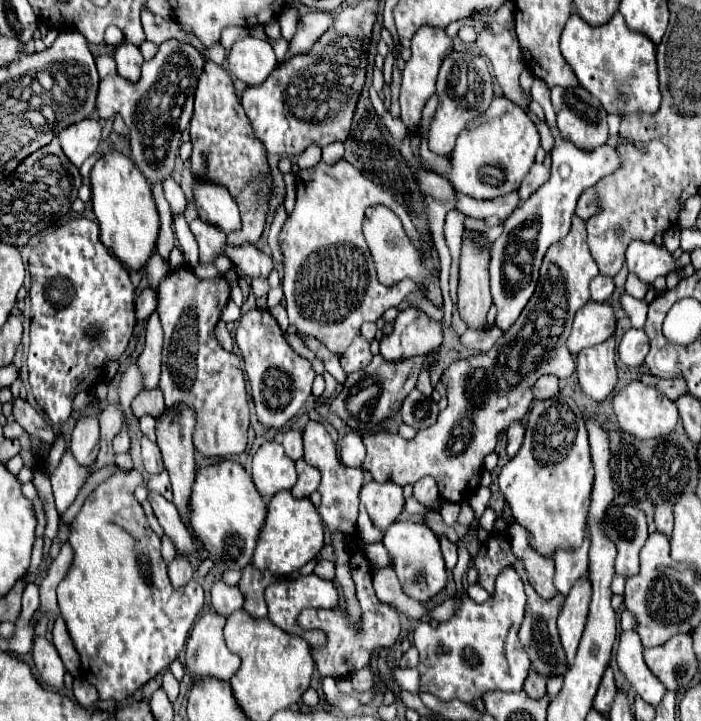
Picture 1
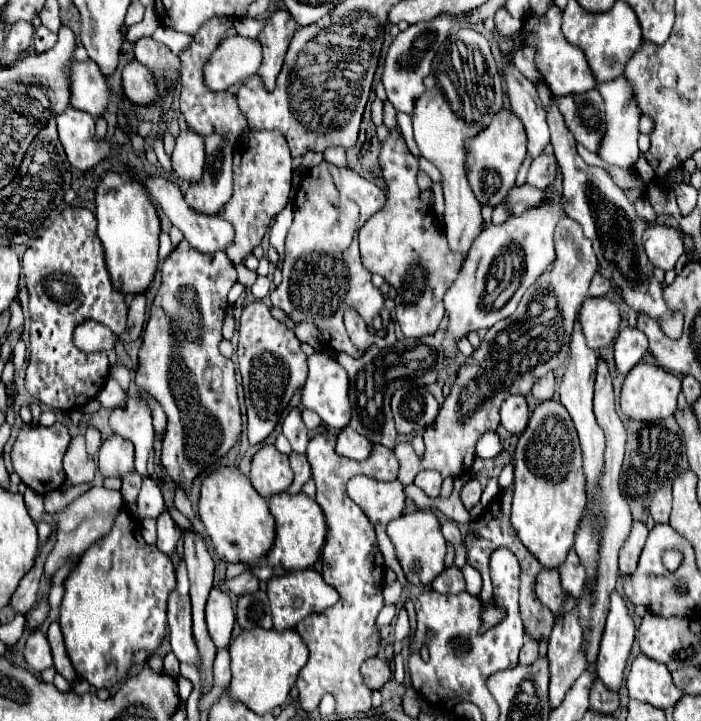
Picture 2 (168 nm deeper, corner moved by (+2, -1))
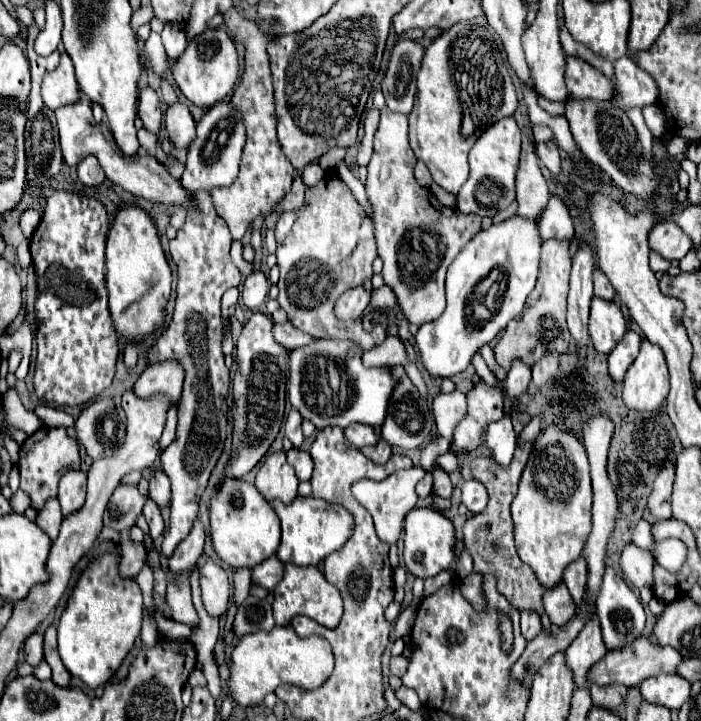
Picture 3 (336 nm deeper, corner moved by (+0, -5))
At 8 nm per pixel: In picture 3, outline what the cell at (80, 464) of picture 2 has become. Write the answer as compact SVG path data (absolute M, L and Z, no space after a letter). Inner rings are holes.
M71 470L71 472L63 474L63 478L59 482L59 496L57 496L63 516L69 516L83 506L85 492L87 492L85 478L87 478L87 474L83 470Z

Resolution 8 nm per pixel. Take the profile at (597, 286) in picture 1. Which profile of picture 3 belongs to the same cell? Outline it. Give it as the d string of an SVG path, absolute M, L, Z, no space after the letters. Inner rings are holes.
M599 270L593 272L593 286L595 286L595 296L597 298L603 298L603 300L613 300L615 298L615 290L613 290L611 282Z

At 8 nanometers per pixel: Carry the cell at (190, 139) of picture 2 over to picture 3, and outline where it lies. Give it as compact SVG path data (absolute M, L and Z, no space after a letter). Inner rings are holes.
M173 104L167 106L165 112L165 124L167 124L167 132L169 138L175 146L175 154L183 156L189 150L189 142L193 142L195 138L195 120L191 116L191 112L187 110L185 104Z

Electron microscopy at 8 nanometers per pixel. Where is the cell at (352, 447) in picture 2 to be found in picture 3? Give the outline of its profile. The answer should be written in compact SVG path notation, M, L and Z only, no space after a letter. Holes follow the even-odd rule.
M353 424L353 426L347 426L345 428L345 440L355 446L355 448L365 448L365 446L375 446L377 444L377 436L373 432L371 426L365 426L365 424Z

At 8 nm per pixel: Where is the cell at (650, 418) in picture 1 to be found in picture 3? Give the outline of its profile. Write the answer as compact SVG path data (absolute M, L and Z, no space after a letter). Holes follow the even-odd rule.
M643 340L641 352L623 382L623 402L627 408L635 412L659 412L669 394L669 368L663 350Z

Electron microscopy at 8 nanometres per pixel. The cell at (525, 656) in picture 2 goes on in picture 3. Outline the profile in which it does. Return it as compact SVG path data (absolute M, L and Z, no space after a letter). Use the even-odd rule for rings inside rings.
M521 612L521 634L525 638L525 642L531 642L537 634L541 634L543 626L541 620L537 618L537 614L533 612Z

